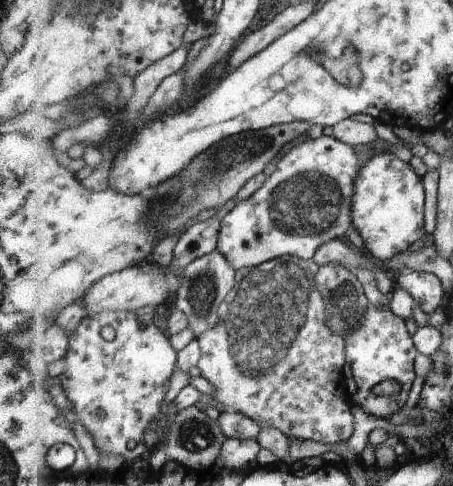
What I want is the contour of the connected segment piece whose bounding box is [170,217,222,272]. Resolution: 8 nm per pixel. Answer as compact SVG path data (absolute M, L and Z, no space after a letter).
M212 217L203 222L197 222L189 227L178 240L174 248L171 272L183 272L185 268L218 249L222 221Z

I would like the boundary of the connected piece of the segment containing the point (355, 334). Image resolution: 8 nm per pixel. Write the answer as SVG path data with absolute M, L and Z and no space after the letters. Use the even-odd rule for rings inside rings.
M370 305L365 318L359 320L358 325L353 332L349 332L345 340L347 362L352 370L352 379L356 382L356 388L350 394L352 406L380 419L389 418L395 412L402 412L417 376L415 358L420 354L409 333L406 320L394 314L391 309L381 310ZM387 380L397 385L396 394L387 396L374 392L375 388L379 388Z

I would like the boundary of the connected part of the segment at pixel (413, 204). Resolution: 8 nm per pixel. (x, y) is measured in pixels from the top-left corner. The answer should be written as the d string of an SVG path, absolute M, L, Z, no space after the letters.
M392 152L377 154L363 166L356 180L353 196L353 226L359 232L366 250L379 260L390 261L399 254L405 253L413 244L425 238L425 188L423 180L417 172L405 164L399 156Z

